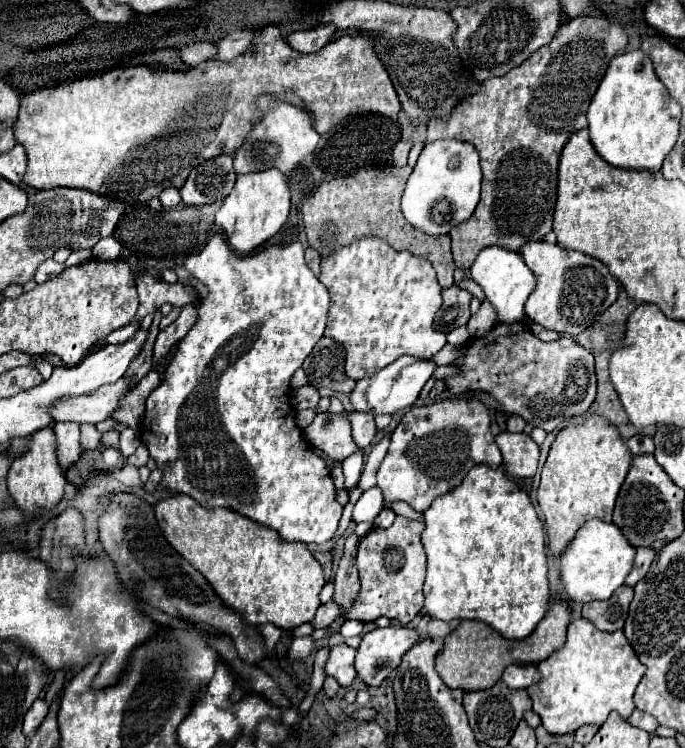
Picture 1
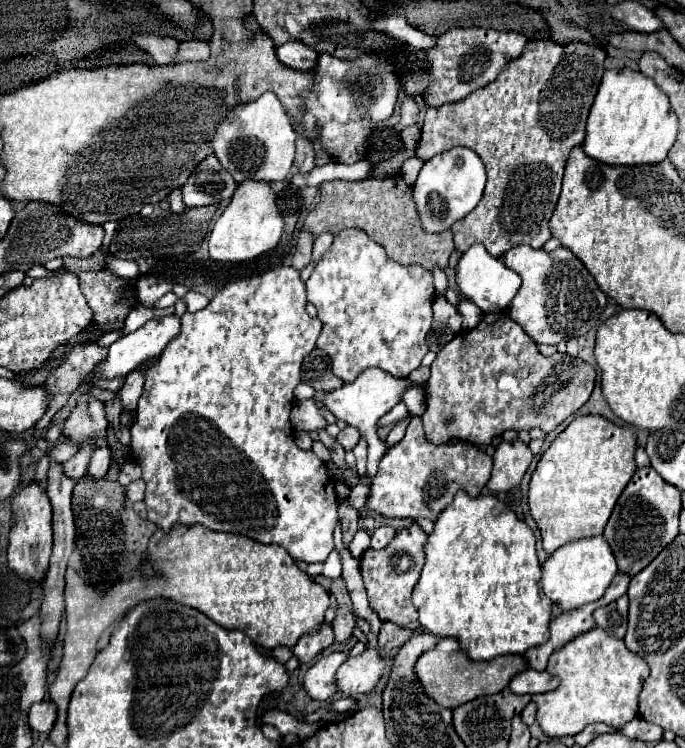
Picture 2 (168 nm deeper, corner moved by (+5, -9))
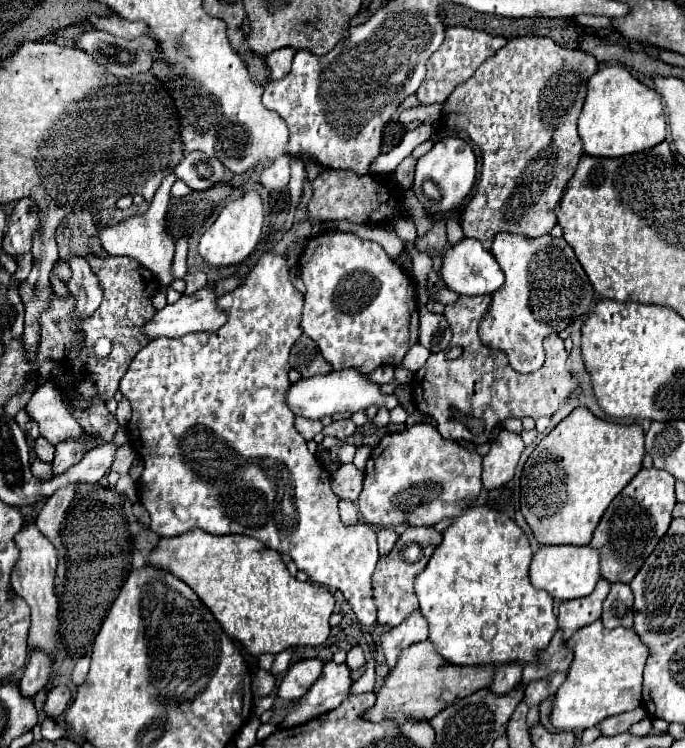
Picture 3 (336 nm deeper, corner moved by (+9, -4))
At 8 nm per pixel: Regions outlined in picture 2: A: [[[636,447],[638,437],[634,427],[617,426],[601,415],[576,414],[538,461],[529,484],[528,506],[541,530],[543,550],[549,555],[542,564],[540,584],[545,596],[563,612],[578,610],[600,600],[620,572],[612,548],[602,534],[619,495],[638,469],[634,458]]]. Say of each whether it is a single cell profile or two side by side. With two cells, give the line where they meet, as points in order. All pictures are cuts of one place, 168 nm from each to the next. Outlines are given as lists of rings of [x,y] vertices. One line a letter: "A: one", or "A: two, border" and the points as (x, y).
A: two, border (601, 535), (590, 535), (574, 539), (558, 547), (549, 555)

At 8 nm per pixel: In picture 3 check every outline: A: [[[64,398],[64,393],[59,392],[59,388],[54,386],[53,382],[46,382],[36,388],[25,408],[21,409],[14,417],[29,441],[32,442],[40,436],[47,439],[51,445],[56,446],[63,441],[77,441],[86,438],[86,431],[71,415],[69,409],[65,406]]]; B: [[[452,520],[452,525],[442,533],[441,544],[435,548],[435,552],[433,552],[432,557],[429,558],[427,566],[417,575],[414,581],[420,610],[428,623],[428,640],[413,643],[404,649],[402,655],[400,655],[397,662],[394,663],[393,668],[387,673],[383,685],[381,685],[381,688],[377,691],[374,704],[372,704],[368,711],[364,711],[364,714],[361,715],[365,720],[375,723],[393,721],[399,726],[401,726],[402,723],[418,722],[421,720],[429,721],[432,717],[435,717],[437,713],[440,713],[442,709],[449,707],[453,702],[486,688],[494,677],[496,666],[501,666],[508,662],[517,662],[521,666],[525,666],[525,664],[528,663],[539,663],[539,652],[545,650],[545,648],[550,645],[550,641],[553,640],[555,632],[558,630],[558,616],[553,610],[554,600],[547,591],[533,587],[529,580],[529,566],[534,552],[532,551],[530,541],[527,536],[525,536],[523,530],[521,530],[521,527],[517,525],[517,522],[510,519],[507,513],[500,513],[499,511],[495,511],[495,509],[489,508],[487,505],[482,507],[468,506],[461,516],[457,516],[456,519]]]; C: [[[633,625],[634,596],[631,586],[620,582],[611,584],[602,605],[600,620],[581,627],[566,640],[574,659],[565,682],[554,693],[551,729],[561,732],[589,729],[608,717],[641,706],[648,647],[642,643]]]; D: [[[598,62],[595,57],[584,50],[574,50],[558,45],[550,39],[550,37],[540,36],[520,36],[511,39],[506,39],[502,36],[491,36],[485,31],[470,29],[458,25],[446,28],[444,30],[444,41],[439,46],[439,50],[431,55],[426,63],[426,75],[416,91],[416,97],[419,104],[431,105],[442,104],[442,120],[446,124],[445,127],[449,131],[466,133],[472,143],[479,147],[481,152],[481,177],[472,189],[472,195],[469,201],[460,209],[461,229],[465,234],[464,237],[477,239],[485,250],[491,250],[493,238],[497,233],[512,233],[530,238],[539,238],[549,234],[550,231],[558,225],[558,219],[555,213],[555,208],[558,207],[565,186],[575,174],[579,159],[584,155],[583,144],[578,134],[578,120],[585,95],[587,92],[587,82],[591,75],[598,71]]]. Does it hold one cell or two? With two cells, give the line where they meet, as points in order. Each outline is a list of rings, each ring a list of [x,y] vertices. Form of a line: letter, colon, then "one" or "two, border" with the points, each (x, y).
A: two, border (23, 410), (36, 423), (40, 435)
B: two, border (428, 639), (434, 649), (453, 664), (490, 664), (494, 667)
C: two, border (600, 620), (607, 628), (614, 628), (616, 626), (632, 628)
D: two, border (508, 40), (489, 56), (475, 72), (461, 82), (442, 104)

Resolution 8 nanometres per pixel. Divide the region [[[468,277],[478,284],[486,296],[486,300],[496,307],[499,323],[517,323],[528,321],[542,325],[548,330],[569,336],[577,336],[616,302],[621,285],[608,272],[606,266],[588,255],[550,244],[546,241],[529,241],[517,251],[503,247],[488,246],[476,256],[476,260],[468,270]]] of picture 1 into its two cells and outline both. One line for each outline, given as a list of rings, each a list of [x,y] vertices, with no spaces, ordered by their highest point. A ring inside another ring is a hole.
[[[542,240],[525,243],[519,249],[519,255],[536,277],[534,291],[524,304],[528,323],[534,322],[560,334],[577,336],[616,302],[621,291],[621,285],[606,266],[582,252]]]
[[[488,246],[476,256],[468,270],[468,277],[478,284],[486,300],[496,307],[499,323],[517,323],[526,321],[524,304],[536,285],[536,277],[524,263],[517,251],[503,247]]]

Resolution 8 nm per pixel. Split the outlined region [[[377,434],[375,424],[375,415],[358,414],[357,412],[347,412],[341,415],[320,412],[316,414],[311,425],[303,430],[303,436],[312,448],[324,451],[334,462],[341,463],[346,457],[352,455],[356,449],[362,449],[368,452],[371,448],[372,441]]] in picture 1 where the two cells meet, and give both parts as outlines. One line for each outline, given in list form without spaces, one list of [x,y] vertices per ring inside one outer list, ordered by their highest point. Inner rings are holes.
[[[326,411],[316,414],[312,424],[303,430],[303,436],[312,448],[324,451],[337,463],[359,449],[351,435],[351,425],[346,413],[335,415]]]
[[[347,412],[347,420],[351,425],[351,435],[357,447],[368,452],[377,434],[375,415]]]

